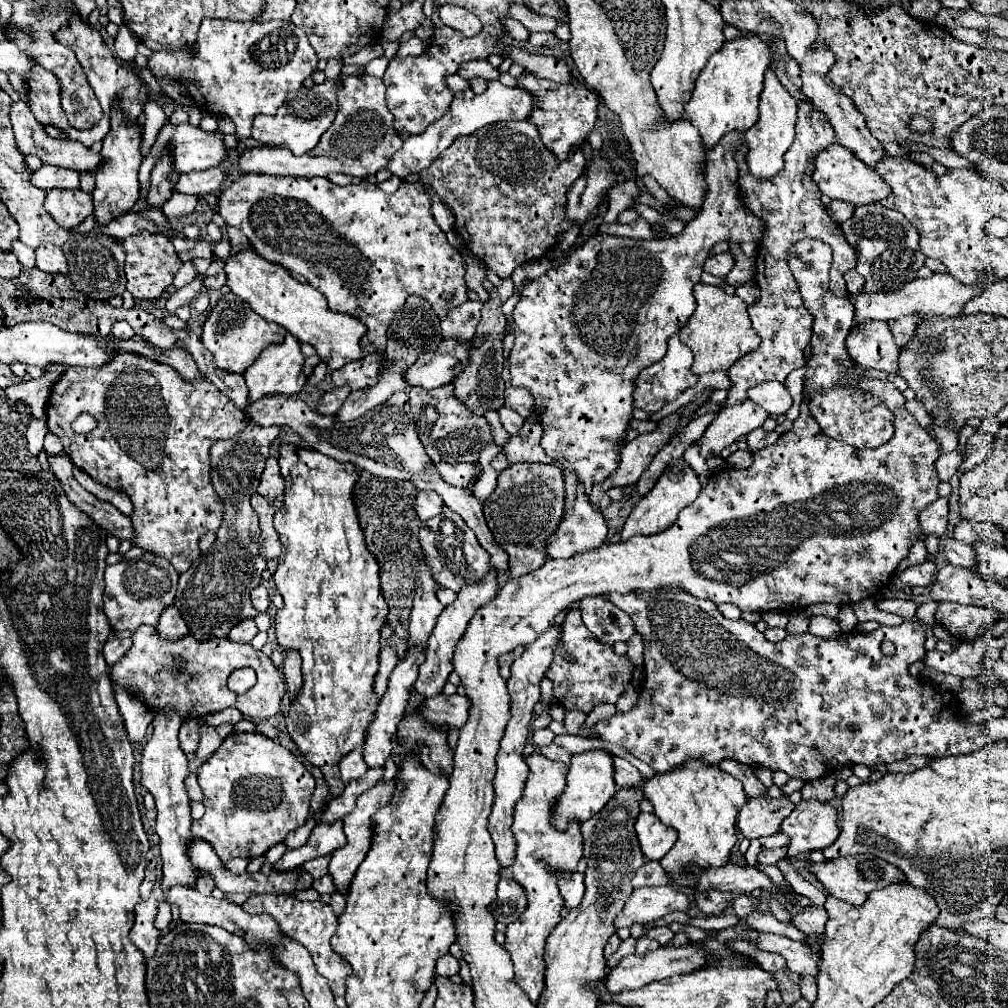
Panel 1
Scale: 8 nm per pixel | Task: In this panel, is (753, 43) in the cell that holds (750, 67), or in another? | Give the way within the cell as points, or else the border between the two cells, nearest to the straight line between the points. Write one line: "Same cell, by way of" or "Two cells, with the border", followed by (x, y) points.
Same cell, by way of (753, 57)

